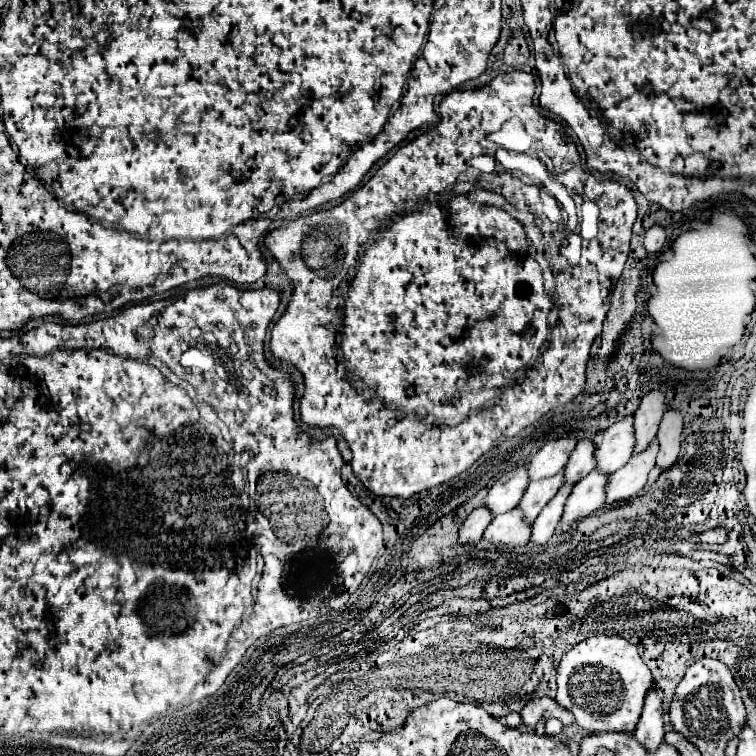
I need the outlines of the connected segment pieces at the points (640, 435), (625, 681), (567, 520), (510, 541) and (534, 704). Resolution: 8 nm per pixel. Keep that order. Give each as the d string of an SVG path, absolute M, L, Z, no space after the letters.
M650 391L636 415L634 415L634 439L636 439L636 445L634 445L634 451L632 455L640 455L642 451L648 449L648 445L654 441L656 437L656 431L658 431L658 423L664 415L664 409L666 409L666 399L660 391Z
M592 635L568 651L558 665L558 693L556 703L574 713L576 725L592 733L632 733L642 715L644 699L652 691L652 673L642 663L636 645L628 643L622 637L610 635Z
M590 471L586 479L576 483L572 487L572 493L566 499L564 513L560 519L558 535L566 535L572 531L572 527L582 521L586 515L596 513L604 503L604 483L608 481L608 475L600 475L598 471Z
M512 509L504 515L498 515L492 519L492 523L486 527L482 539L488 543L496 543L496 547L504 551L518 551L526 549L528 551L528 535L530 535L530 525L522 521L520 511Z
M534 699L530 701L522 711L520 711L520 717L522 717L522 723L530 729L536 729L538 721L542 719L542 707L540 707L540 701Z

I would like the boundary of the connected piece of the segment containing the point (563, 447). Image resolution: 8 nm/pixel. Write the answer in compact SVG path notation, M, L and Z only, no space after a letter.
M572 437L548 441L528 463L528 479L538 481L538 479L548 479L560 473L574 447L576 447L576 439Z

